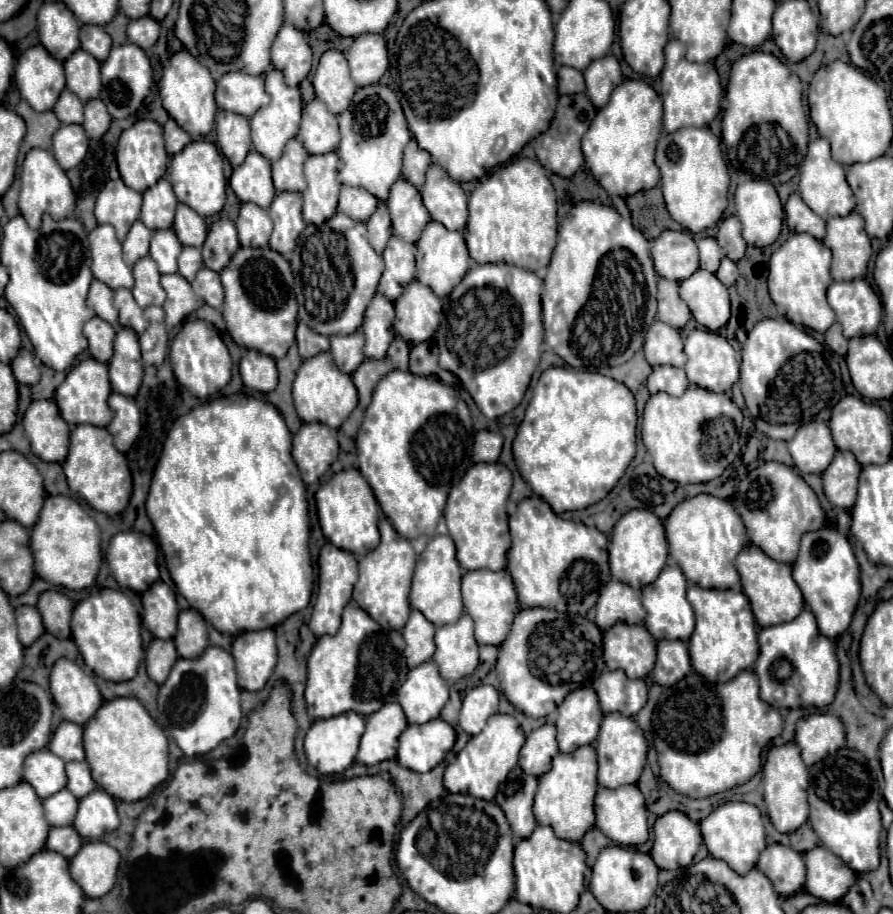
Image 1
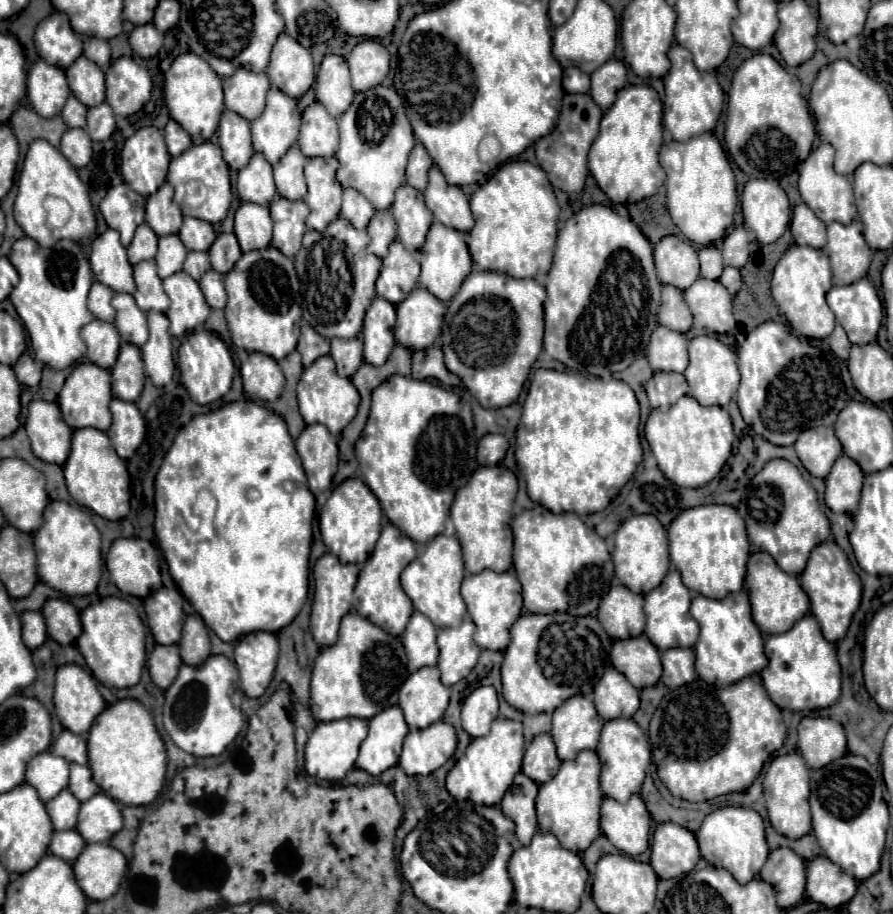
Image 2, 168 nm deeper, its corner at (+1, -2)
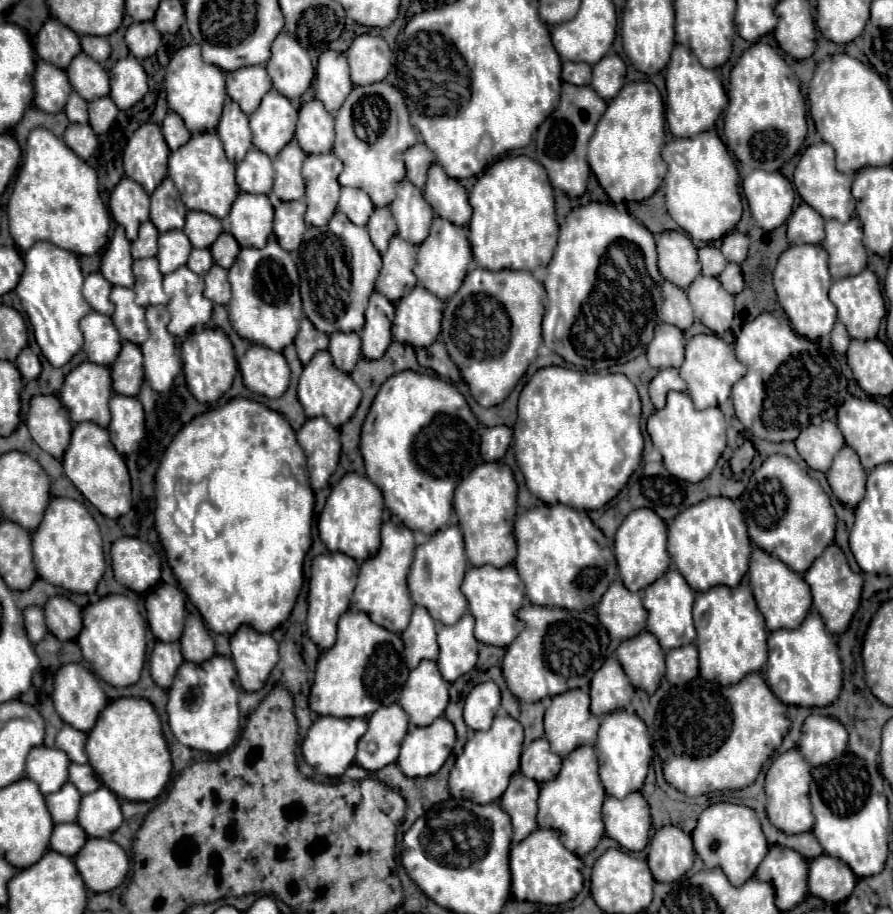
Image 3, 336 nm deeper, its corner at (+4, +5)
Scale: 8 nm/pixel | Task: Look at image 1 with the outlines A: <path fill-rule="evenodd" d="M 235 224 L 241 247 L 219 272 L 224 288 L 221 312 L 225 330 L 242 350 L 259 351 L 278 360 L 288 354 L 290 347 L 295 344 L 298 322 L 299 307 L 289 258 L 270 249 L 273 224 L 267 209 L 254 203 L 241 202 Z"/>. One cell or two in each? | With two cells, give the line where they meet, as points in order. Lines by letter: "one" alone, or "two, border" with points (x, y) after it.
A: two, border (241, 246), (255, 247), (268, 246)

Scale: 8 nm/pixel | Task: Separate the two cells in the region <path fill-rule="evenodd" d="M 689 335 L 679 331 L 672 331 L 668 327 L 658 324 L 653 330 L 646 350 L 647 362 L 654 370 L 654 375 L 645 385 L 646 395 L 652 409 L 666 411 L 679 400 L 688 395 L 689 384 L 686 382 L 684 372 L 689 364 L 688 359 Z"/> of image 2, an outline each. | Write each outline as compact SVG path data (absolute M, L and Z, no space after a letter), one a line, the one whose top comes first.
M658 324L646 350L647 362L654 371L684 374L689 364L689 335Z
M654 371L653 377L645 385L645 390L651 408L666 411L680 397L688 395L689 384L684 374Z

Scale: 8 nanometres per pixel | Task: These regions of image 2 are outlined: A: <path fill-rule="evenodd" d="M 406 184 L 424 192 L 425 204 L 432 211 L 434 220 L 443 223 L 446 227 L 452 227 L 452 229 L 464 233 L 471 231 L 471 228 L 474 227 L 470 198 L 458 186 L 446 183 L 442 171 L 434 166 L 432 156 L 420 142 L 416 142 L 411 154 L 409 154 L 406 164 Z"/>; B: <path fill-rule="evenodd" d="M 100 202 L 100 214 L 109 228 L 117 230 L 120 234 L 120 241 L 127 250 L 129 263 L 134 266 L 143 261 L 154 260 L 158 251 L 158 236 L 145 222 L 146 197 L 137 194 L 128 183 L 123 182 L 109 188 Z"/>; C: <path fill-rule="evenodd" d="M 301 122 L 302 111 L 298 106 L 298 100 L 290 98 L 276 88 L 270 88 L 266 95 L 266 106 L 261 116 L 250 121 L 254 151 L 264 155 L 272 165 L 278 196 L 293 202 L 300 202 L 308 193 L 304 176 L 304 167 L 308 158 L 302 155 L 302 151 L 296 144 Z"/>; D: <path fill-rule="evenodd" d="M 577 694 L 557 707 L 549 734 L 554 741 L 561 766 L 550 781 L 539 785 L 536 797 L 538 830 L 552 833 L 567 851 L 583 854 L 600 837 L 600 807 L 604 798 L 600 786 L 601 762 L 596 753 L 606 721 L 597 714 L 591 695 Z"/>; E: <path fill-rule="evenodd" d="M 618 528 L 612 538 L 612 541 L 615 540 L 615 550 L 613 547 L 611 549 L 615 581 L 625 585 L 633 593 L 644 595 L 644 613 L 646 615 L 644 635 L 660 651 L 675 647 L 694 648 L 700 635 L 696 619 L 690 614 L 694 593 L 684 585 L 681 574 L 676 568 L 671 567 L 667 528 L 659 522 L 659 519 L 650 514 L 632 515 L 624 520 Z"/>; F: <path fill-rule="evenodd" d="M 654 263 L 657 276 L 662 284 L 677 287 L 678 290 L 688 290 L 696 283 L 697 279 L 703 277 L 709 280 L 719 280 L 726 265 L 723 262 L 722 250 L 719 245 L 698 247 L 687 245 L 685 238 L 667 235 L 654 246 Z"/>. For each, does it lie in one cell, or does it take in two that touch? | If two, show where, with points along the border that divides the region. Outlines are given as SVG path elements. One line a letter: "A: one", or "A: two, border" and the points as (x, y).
A: two, border (433, 166), (428, 170), (424, 191)
B: two, border (145, 222), (135, 230), (126, 248)
C: two, border (296, 144), (293, 144), (272, 166)
D: two, border (595, 750), (584, 749), (574, 758), (565, 759), (561, 762)
E: two, border (671, 567), (661, 581), (644, 595)
F: two, border (698, 249), (697, 260), (699, 262), (700, 276)

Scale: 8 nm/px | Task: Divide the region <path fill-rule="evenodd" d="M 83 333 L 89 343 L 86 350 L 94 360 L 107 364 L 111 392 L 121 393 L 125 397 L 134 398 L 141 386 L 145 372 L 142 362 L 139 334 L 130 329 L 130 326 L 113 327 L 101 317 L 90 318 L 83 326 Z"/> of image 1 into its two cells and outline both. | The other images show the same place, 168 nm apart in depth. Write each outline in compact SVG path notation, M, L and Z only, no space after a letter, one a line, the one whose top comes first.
M101 317L90 318L83 326L83 333L89 343L86 350L94 360L107 364L113 355L113 344L116 327Z
M130 326L116 327L113 355L107 368L111 392L134 398L143 381L145 364L142 362L139 334Z

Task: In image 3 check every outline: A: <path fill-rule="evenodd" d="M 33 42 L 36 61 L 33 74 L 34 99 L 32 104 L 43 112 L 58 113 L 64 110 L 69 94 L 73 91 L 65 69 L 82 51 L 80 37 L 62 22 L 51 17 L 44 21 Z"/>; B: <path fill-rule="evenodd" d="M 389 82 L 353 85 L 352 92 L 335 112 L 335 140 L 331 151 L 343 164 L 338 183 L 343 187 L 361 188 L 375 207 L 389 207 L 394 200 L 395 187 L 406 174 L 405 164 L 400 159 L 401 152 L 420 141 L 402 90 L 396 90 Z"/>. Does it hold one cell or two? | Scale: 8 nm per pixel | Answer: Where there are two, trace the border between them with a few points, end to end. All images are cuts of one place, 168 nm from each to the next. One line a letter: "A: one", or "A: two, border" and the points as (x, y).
A: two, border (36, 58), (43, 59), (64, 70)
B: one

